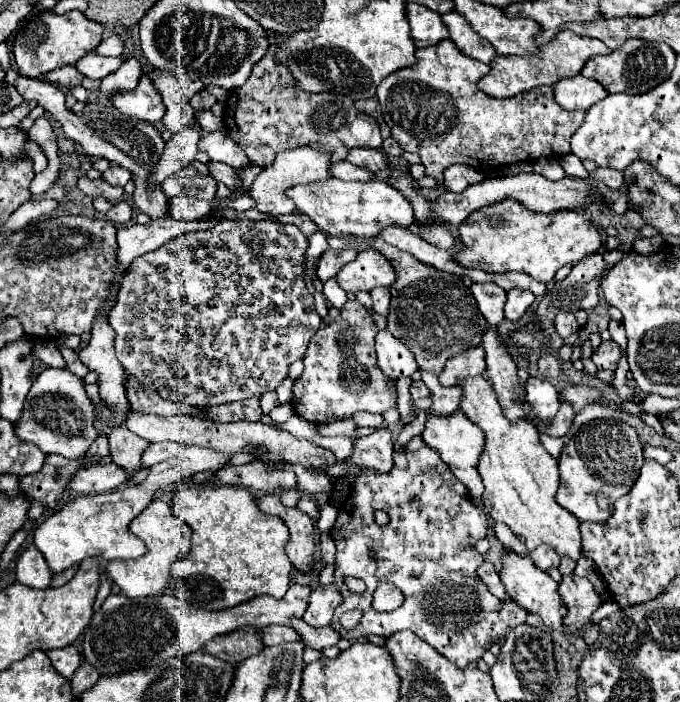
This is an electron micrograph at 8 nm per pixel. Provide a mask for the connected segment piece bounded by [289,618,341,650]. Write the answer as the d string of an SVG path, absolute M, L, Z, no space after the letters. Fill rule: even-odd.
M291 618L289 626L303 638L303 642L309 648L315 648L315 650L323 650L327 646L335 646L341 640L341 636L331 626L313 628L313 626L305 624L301 618Z

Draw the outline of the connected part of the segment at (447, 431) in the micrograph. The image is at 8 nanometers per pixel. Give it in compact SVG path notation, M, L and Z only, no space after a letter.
M427 412L425 430L421 432L421 438L441 456L441 460L451 468L455 478L467 486L469 494L473 498L481 498L483 482L477 472L477 460L479 452L483 452L483 432L475 424L471 424L471 420L467 420L467 416L463 416L461 412L453 412L451 416L437 416L433 412Z

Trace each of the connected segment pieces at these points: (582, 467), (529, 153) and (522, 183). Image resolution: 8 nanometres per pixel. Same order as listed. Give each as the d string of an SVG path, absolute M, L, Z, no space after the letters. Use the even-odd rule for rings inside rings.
M615 418L585 422L561 450L559 456L561 486L555 494L555 500L559 506L569 510L579 522L607 520L609 508L615 502L615 498L627 494L631 490L631 484L635 484L641 464L643 464L641 442L633 426ZM597 488L603 488L603 492L593 494Z
M443 40L423 50L419 48L415 56L415 68L387 76L377 88L377 98L391 136L399 140L403 150L421 156L425 174L435 178L437 186L445 188L443 172L451 164L467 164L473 168L507 166L535 162L543 156L571 154L569 140L583 124L585 112L561 108L550 86L547 94L539 86L511 100L495 100L477 88L479 78L491 66L465 56L453 40Z
M515 174L515 176L503 176L503 178L487 178L483 182L471 184L469 188L465 188L459 194L445 192L435 202L435 214L441 220L451 222L453 226L459 226L477 208L495 204L495 202L499 202L503 198L515 198L521 204L525 204L527 208L531 208L533 212L539 212L539 214L549 214L549 212L559 212L559 210L573 210L573 208L585 208L585 206L591 206L591 204L599 204L599 206L609 208L613 204L609 198L601 196L601 192L597 188L593 188L587 180L563 178L563 180L551 182L551 180L543 178L541 174Z

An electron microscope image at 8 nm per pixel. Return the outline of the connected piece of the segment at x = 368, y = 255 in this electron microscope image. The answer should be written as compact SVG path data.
M363 250L351 264L345 264L339 270L337 284L345 292L371 290L375 286L391 286L395 282L395 270L385 260L381 252Z

